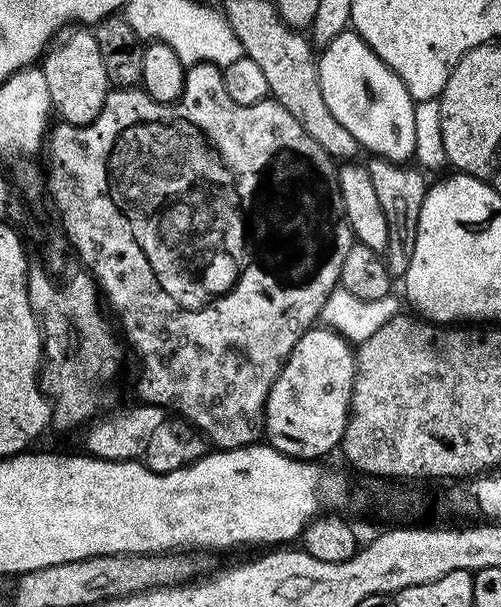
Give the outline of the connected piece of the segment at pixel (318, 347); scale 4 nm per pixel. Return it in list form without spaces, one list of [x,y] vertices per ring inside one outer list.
[[[313,326],[298,338],[294,350],[286,358],[280,372],[270,386],[270,394],[264,407],[264,426],[267,443],[282,454],[293,456],[296,460],[319,461],[320,456],[341,447],[348,421],[348,407],[352,401],[352,387],[356,377],[356,353],[353,345],[334,329]]]

